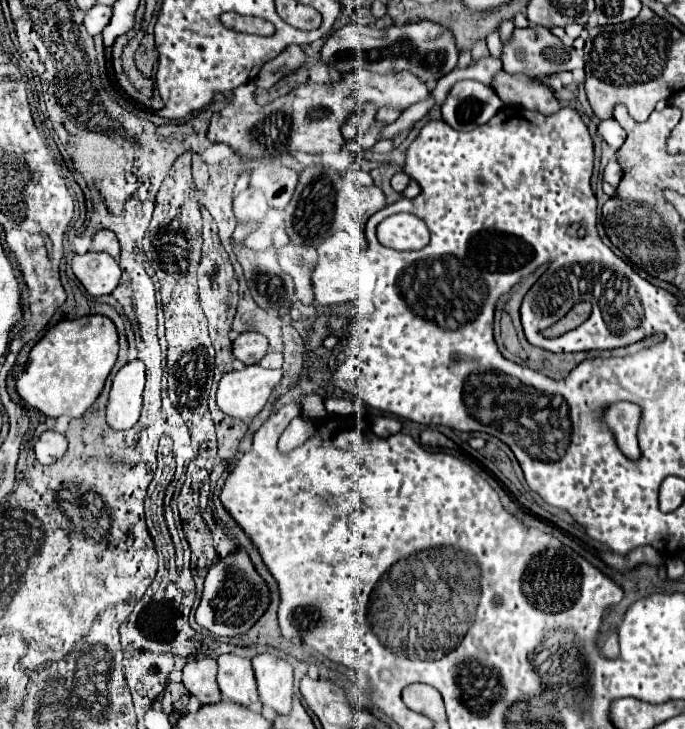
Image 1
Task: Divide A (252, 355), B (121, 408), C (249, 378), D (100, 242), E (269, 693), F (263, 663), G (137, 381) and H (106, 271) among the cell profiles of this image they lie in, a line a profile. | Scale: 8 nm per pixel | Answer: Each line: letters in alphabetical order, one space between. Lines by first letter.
A
B G
C
D
E F
H

